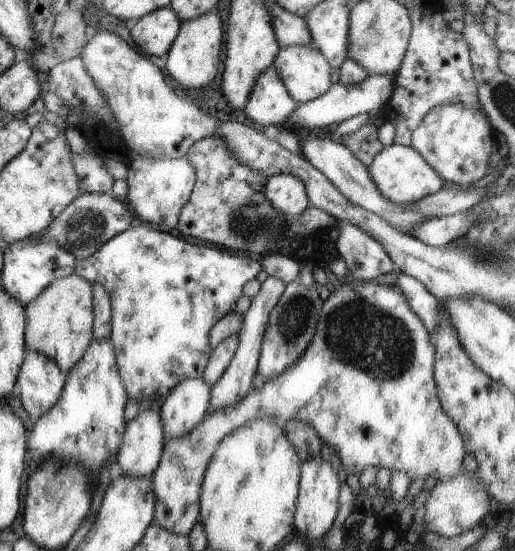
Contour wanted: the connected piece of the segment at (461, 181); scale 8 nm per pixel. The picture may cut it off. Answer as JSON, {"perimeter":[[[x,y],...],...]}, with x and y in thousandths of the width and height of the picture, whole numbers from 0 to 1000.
{"perimeter":[[[874,185],[843,192],[804,232],[796,267],[860,325],[866,336],[909,336],[936,321],[961,238],[934,198],[897,196]]]}

